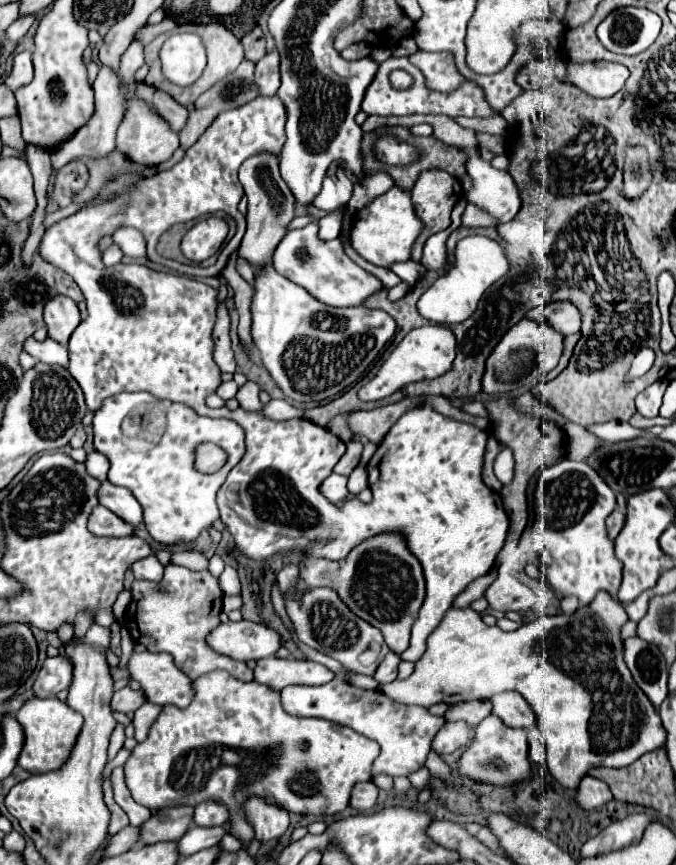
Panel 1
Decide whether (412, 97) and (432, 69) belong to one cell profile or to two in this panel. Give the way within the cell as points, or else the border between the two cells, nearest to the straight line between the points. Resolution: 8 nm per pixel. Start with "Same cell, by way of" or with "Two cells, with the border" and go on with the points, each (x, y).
Two cells, with the border (408, 58), (409, 62), (423, 73), (425, 84), (429, 90), (450, 94), (461, 88), (466, 83), (466, 79)

